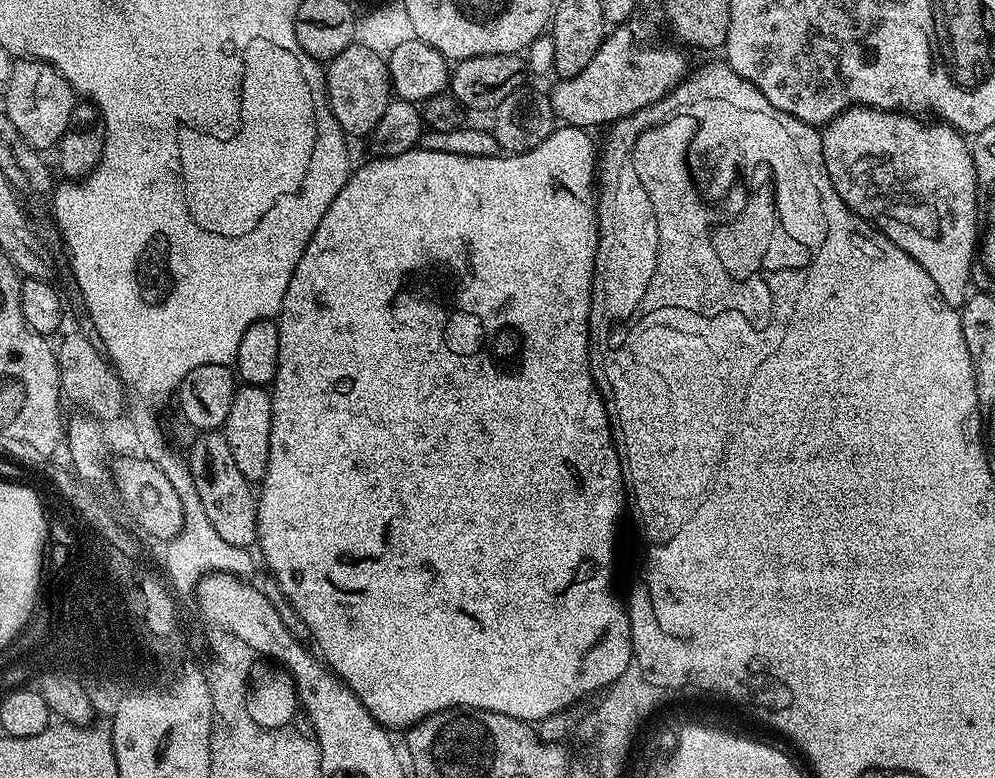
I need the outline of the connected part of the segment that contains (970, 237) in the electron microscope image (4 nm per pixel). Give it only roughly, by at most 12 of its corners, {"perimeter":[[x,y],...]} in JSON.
{"perimeter":[[848,108],[822,158],[849,211],[959,310],[978,252],[969,141]]}

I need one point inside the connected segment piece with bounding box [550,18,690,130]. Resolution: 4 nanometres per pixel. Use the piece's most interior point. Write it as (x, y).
(632, 69)

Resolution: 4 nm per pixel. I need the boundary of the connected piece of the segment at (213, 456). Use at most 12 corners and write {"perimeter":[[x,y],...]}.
{"perimeter":[[223,431],[200,432],[188,472],[215,532],[256,544],[257,493]]}

